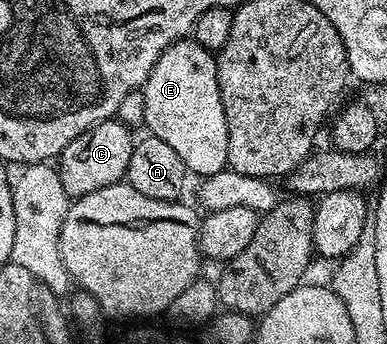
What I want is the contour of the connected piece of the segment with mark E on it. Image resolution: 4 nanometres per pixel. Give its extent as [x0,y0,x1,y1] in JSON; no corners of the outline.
[143,40,228,176]

